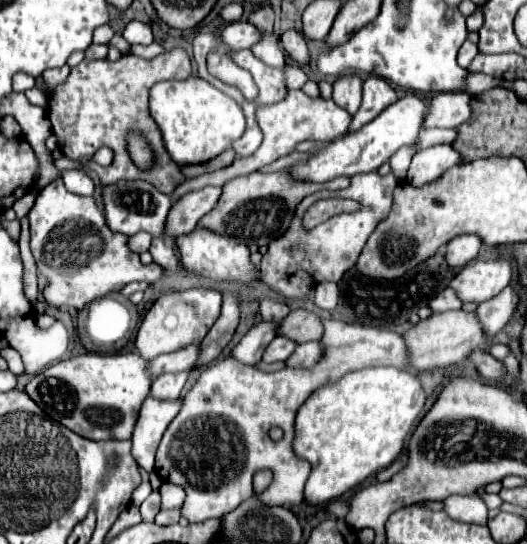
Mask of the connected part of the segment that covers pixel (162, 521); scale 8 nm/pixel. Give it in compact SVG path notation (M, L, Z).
M180 509L160 511L160 513L156 515L156 523L158 523L158 525L174 525L178 519L180 519Z

